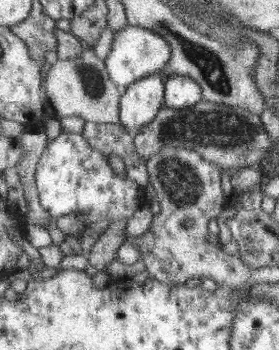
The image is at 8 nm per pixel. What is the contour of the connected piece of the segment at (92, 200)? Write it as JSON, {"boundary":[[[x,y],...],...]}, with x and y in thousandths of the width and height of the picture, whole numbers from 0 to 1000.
{"boundary":[[[219,377],[158,431],[125,511],[133,514],[129,526],[136,526],[151,591],[197,623],[287,606],[323,614],[319,634],[366,637],[366,631],[387,631],[398,643],[437,631],[437,626],[466,626],[520,577],[520,537],[477,514],[462,494],[452,506],[430,506],[387,471],[387,449],[358,429],[341,426],[290,383],[265,386]]]}

